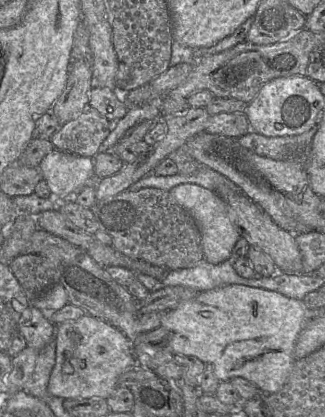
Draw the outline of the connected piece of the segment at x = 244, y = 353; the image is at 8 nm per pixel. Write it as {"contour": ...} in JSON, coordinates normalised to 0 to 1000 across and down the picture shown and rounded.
{"contour":[[[714,681],[615,700],[594,717],[505,748],[495,782],[517,796],[514,835],[535,851],[597,854],[646,873],[674,914],[745,904],[782,918],[797,938],[837,945],[868,933],[902,885],[908,830],[948,770],[948,739],[929,719],[849,698]]]}

